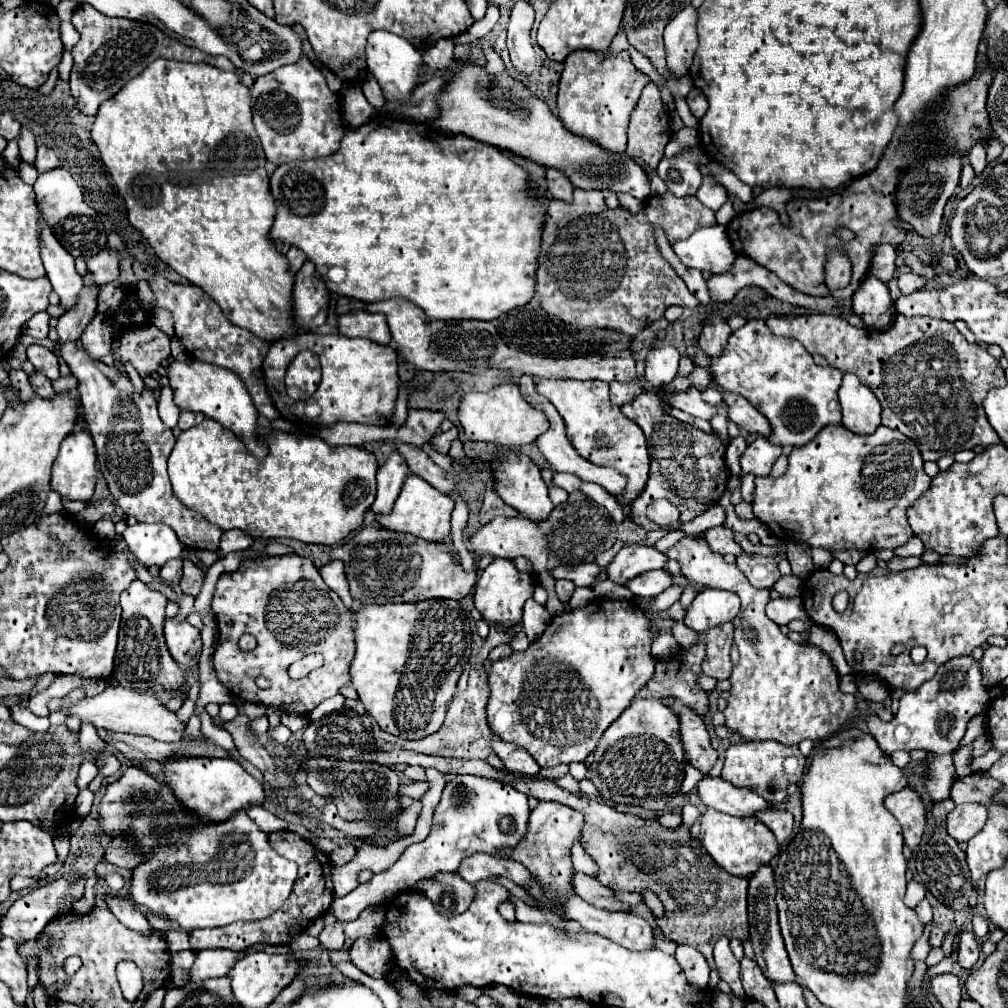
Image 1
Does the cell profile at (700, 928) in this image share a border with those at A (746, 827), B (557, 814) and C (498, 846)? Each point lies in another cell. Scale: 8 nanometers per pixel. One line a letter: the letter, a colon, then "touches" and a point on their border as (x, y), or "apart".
A: touches (716, 863)
B: touches (567, 806)
C: touches (496, 780)

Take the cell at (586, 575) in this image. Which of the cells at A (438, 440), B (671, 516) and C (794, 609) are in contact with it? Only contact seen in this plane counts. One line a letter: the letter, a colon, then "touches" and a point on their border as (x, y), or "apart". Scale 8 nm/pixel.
A: apart
B: apart
C: apart

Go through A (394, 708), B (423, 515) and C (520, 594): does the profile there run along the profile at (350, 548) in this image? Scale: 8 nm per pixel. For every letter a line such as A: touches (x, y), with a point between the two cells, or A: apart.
A: touches (409, 601)
B: touches (410, 534)
C: touches (475, 581)

